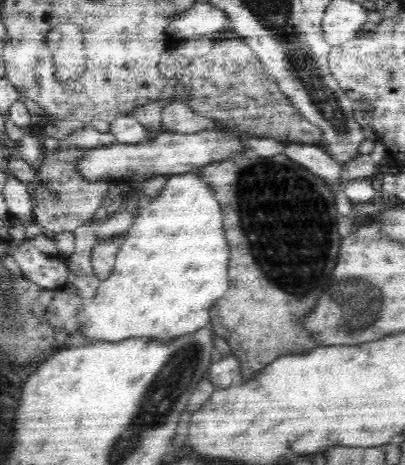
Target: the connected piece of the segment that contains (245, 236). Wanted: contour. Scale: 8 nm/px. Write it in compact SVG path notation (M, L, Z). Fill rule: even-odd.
M240 153L204 165L198 174L220 202L226 240L232 248L228 262L228 290L211 306L210 326L215 335L230 345L231 354L240 361L242 377L247 381L279 356L303 353L320 346L298 320L313 311L320 298L320 284L322 290L330 284L328 278L336 266L342 240L336 230L339 212L334 191L324 180L284 153L274 158L252 158L250 154Z

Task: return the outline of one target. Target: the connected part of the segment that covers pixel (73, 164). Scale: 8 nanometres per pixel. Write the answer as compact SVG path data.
M74 146L64 151L58 150L56 153L45 151L36 169L44 188L32 188L31 191L34 222L54 233L74 232L79 226L89 223L90 220L94 221L94 214L101 207L102 198L109 192L110 182L92 183L86 181L77 171L77 160L88 150L80 147Z

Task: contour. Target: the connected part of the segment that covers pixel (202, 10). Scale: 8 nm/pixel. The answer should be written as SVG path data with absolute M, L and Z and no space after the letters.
M196 1L188 10L176 15L170 21L167 30L178 40L194 36L194 34L216 34L216 32L230 31L231 24L219 8L208 2Z

